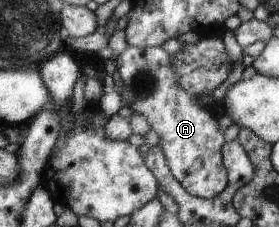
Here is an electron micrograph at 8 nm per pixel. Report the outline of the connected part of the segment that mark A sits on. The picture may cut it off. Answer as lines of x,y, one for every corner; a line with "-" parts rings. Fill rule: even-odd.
129,46
116,58
118,74
122,78
123,88
121,92
122,105
129,105
134,113
141,113
161,138
159,145
163,147
172,174
179,182
196,197
211,198
223,192
228,181
228,167
224,165
222,153
225,142
224,131
219,128
219,118
215,118
212,107
199,106
197,99
188,90
185,90
179,82
176,72
172,68
172,56
162,47

